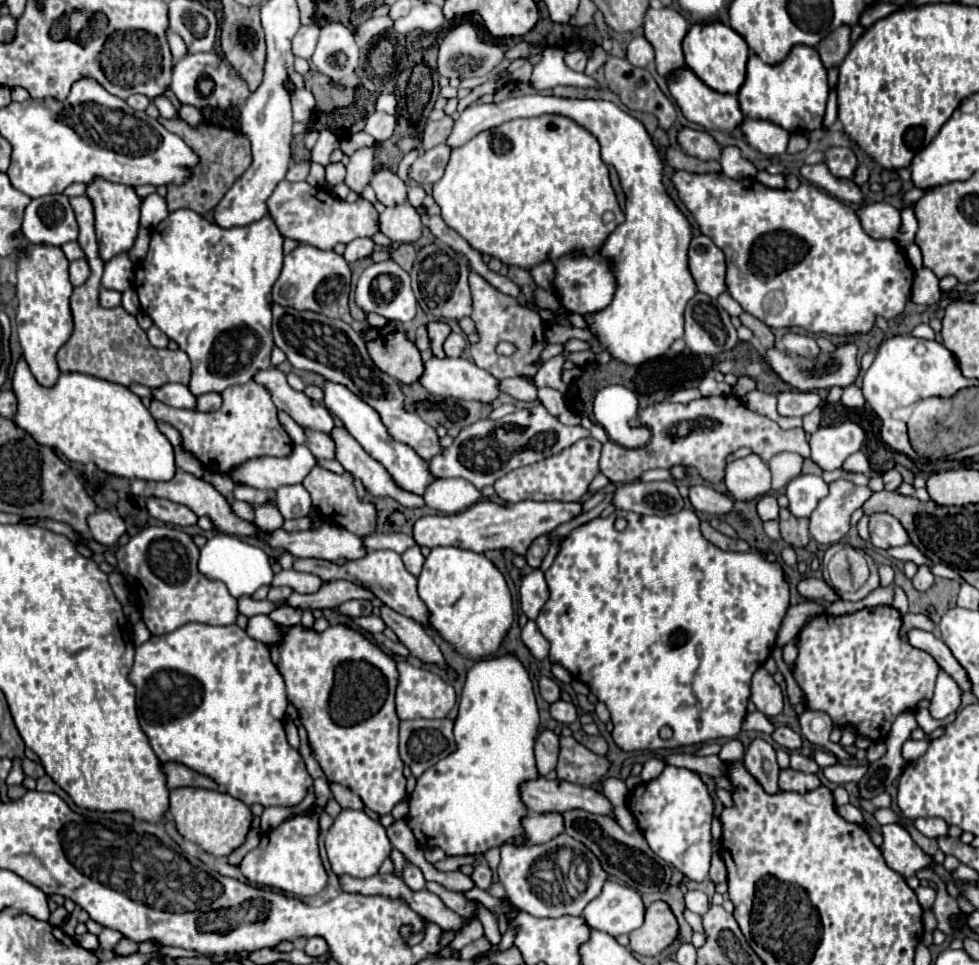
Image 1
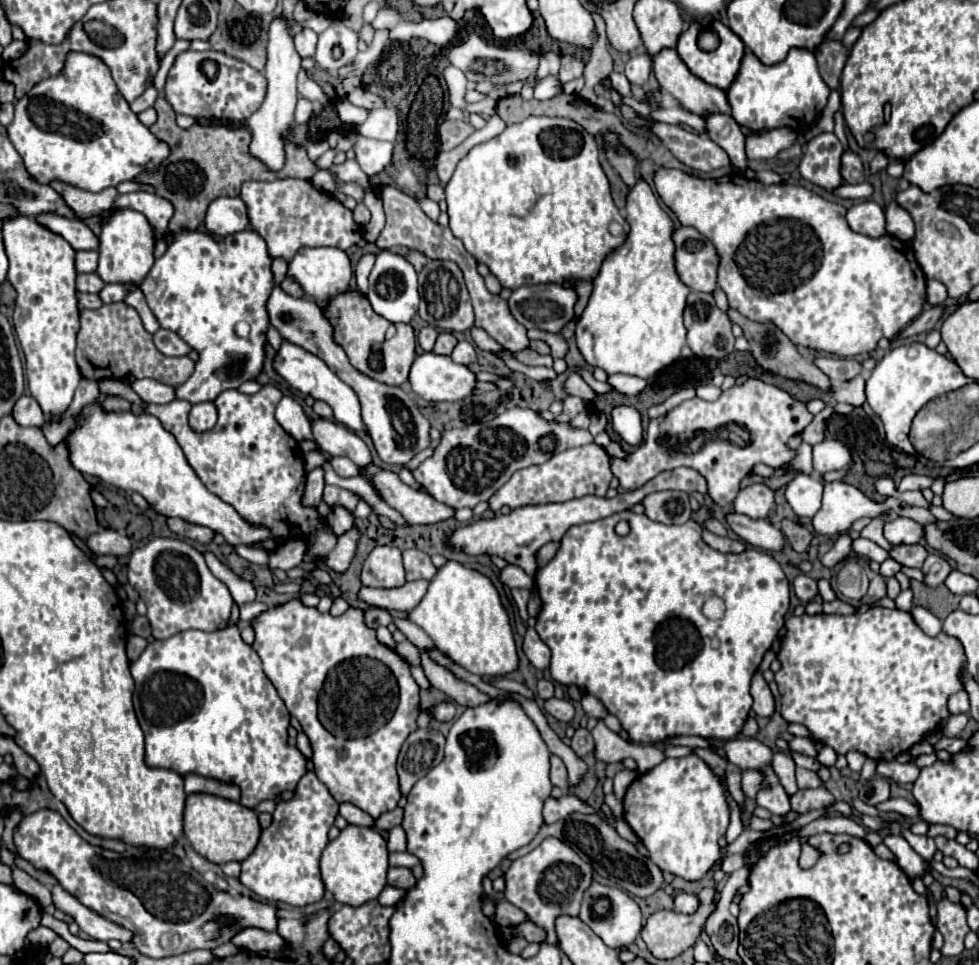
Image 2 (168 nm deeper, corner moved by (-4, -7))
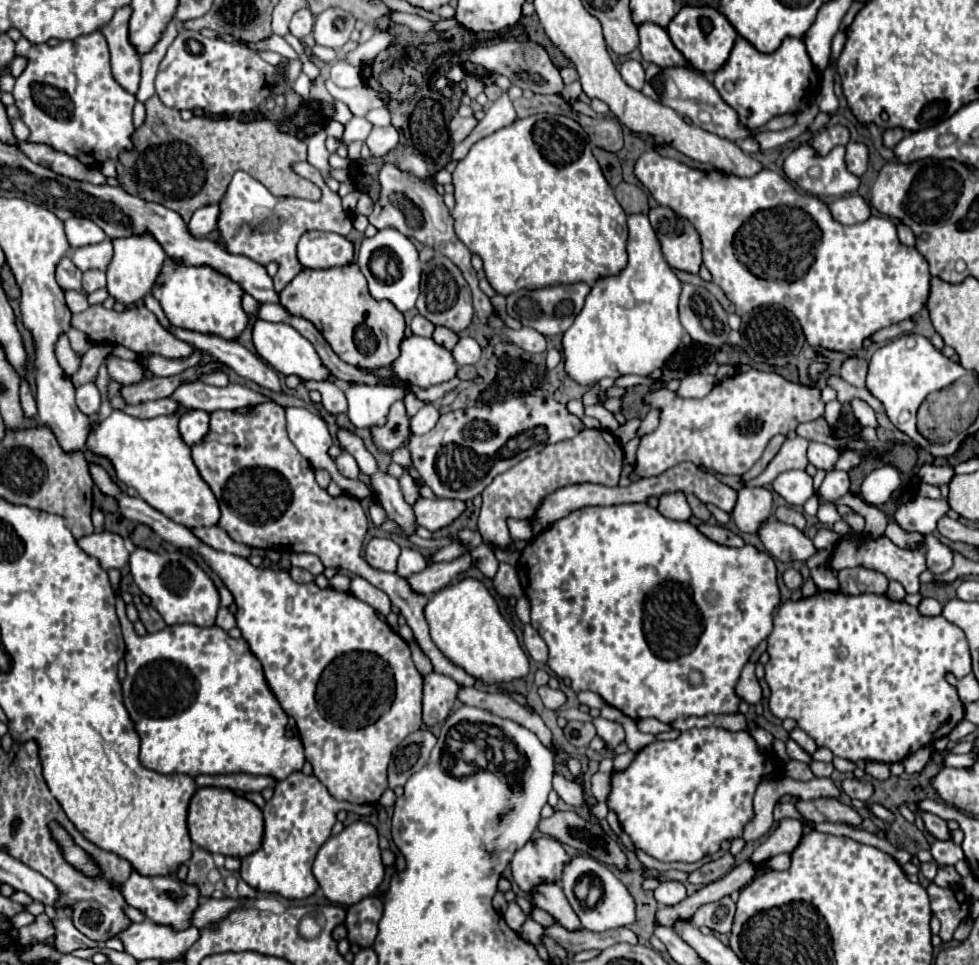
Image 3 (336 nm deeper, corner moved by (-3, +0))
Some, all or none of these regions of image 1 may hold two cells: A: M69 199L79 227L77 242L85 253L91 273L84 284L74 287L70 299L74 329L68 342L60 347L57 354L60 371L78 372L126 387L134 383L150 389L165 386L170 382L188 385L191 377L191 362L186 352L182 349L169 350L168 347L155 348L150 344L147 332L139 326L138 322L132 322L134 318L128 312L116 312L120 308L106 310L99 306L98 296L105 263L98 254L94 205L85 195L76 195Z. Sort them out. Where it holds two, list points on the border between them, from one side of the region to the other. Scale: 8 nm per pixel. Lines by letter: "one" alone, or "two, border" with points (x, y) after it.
A: one

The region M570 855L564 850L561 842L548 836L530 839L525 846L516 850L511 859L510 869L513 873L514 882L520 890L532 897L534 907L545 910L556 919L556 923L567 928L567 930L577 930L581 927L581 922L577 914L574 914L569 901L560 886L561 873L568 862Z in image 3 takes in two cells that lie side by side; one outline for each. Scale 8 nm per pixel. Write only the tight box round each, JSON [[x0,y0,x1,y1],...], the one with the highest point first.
[[511,837,569,894],[530,882,582,930]]

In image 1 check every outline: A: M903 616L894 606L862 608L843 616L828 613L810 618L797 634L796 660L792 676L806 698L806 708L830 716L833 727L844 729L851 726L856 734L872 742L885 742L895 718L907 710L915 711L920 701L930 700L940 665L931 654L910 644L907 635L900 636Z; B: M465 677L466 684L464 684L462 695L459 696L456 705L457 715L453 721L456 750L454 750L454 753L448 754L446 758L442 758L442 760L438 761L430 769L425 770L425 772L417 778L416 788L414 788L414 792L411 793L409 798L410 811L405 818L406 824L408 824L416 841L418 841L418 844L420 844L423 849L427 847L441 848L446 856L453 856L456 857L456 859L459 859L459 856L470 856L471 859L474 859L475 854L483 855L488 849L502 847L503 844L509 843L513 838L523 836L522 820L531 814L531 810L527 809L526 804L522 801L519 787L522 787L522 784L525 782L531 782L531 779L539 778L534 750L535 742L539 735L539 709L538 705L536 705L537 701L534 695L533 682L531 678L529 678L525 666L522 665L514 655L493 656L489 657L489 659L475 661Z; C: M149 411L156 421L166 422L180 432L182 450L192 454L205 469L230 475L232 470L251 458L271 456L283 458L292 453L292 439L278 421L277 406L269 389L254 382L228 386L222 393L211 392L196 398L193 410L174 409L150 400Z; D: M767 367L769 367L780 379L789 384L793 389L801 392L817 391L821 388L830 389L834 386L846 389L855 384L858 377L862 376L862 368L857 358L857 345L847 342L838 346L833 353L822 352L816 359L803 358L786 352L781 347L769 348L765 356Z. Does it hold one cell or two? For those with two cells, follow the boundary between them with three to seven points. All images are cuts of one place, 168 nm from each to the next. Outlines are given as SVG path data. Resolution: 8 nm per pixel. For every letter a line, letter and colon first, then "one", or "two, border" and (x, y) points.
A: one
B: one
C: two, border (220, 393), (221, 403), (214, 411), (203, 412), (193, 409)
D: one

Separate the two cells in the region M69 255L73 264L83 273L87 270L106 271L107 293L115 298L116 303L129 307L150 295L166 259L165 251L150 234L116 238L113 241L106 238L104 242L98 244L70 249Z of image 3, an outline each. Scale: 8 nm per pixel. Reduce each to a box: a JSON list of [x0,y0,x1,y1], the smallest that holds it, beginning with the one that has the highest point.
[[106,234,166,307],[70,238,114,273]]

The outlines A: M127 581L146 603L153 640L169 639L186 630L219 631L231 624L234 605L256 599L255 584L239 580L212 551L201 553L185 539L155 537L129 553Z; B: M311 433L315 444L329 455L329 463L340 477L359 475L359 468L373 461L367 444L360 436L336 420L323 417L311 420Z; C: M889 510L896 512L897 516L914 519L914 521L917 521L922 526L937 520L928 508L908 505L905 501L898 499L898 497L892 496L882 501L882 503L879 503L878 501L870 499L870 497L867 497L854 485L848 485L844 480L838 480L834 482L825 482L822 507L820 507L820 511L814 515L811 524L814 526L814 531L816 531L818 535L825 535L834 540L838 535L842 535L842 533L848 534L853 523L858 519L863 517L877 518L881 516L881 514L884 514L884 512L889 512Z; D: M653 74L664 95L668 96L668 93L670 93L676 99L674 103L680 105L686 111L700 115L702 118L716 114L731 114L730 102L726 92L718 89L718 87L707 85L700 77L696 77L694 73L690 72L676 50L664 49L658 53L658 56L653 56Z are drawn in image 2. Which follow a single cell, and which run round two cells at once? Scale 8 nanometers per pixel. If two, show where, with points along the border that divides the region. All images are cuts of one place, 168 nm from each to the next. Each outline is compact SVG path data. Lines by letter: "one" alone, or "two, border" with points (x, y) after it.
A: two, border (203, 554), (207, 567), (229, 590), (235, 604)
B: two, border (330, 457), (335, 455), (347, 456), (359, 467)
C: one
D: one

